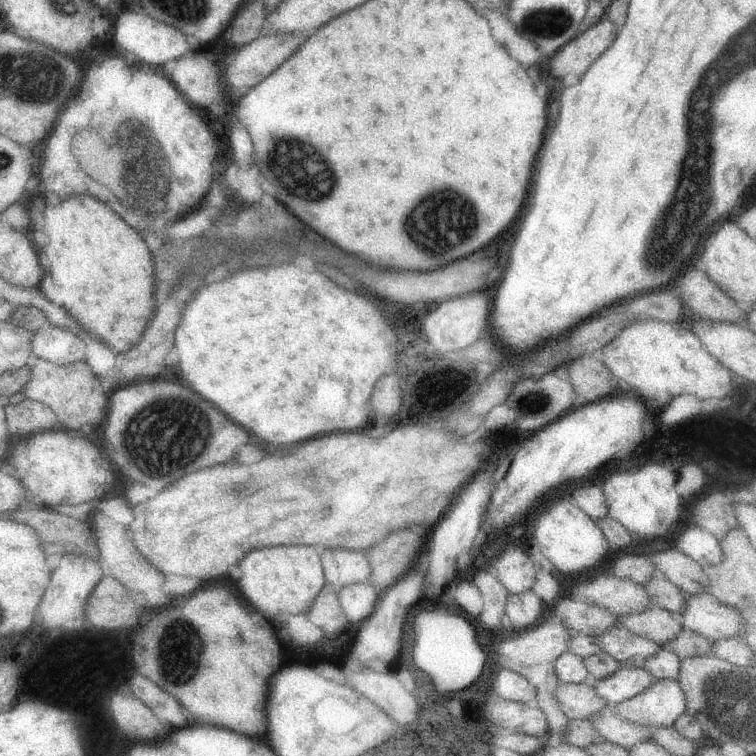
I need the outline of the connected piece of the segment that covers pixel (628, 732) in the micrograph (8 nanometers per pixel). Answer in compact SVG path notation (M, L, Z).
M607 704L595 718L593 718L593 726L595 730L601 734L601 738L605 742L623 746L623 748L633 748L641 742L653 742L653 730L645 728L645 726L637 726L633 722L625 722L623 718L619 718L611 706Z

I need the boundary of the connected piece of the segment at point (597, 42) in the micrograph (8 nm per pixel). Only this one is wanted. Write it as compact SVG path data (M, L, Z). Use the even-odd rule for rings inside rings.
M601 20L593 28L579 34L579 38L573 38L567 42L557 54L553 54L549 62L549 70L555 78L565 78L567 74L575 74L581 78L593 62L615 42L617 30L613 22Z

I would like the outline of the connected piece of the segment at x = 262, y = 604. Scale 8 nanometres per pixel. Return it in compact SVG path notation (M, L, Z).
M277 546L255 550L247 554L239 566L243 568L243 578L237 582L237 586L265 618L309 614L319 594L323 594L325 584L329 584L327 574L323 572L321 556L311 546Z

